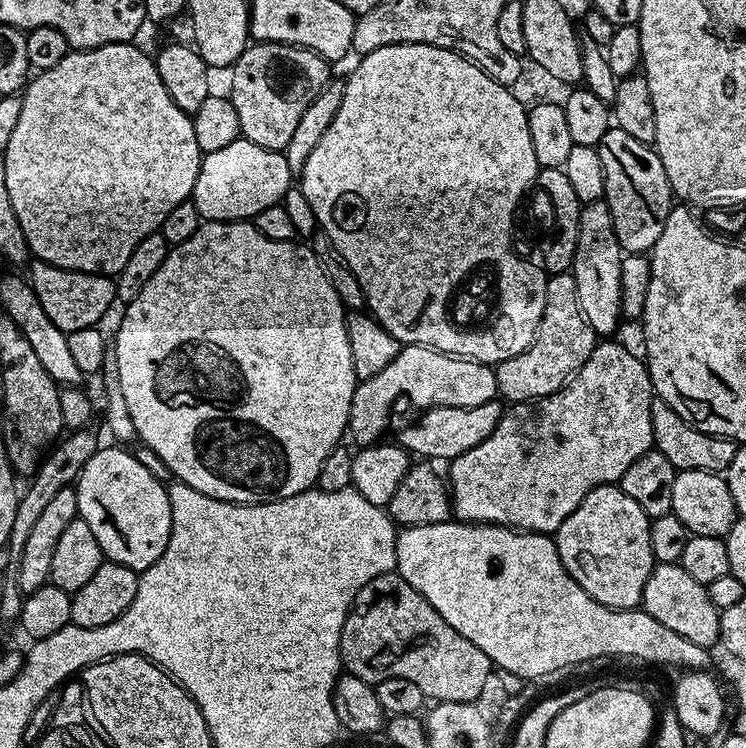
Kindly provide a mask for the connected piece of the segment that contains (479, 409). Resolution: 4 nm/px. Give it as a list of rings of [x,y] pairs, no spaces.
[[[499,399],[482,402],[482,406],[430,408],[421,411],[417,415],[420,417],[413,424],[406,425],[397,436],[394,436],[394,440],[405,452],[421,461],[444,460],[443,462],[450,462],[454,458],[458,458],[458,454],[466,454],[466,450],[474,450],[474,446],[478,446],[478,442],[490,438],[490,434],[494,434],[494,426],[498,426],[505,411],[505,405]]]

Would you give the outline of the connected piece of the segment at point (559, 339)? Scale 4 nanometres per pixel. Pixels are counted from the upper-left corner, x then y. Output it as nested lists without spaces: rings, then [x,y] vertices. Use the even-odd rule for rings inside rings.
[[[571,271],[551,273],[546,282],[546,310],[542,310],[542,322],[538,326],[534,342],[522,354],[514,358],[506,358],[506,362],[495,365],[497,393],[512,404],[535,402],[544,396],[554,394],[576,375],[576,371],[583,366],[586,358],[590,358],[590,354],[596,349],[597,343],[596,331],[592,329],[590,322],[580,309],[578,286],[574,282]]]

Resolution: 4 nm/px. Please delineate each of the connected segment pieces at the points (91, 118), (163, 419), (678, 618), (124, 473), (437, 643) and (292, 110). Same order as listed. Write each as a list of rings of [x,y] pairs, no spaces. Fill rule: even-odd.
[[[129,42],[69,50],[62,62],[50,66],[50,70],[45,72],[36,72],[23,89],[22,115],[18,118],[18,126],[14,130],[14,135],[10,137],[10,142],[2,149],[2,158],[6,162],[6,186],[10,189],[10,202],[14,206],[14,214],[18,214],[22,234],[26,234],[28,251],[37,261],[66,271],[119,277],[126,262],[130,262],[130,254],[134,254],[138,242],[142,242],[142,238],[150,238],[150,234],[159,232],[162,222],[166,222],[166,214],[170,214],[174,206],[191,197],[202,159],[198,137],[194,135],[194,122],[191,115],[183,112],[178,102],[170,98],[170,90],[162,86],[155,59],[134,45],[135,43]]]
[[[209,220],[201,223],[190,238],[181,244],[173,244],[169,247],[166,254],[166,262],[158,266],[158,270],[153,276],[140,288],[134,299],[127,301],[124,317],[120,320],[120,329],[114,336],[114,351],[116,361],[118,362],[118,378],[120,379],[120,389],[122,394],[126,394],[126,407],[130,410],[130,418],[134,418],[134,430],[136,431],[139,443],[143,447],[154,450],[158,458],[167,466],[169,473],[179,483],[190,486],[210,498],[225,500],[231,504],[265,504],[274,502],[282,498],[290,498],[299,492],[309,491],[315,485],[318,478],[318,470],[322,470],[322,462],[326,462],[326,454],[330,454],[341,443],[340,440],[348,432],[348,415],[350,414],[350,402],[354,398],[354,390],[358,383],[354,374],[354,358],[350,358],[350,338],[346,338],[346,322],[344,321],[346,309],[344,303],[334,294],[334,286],[330,286],[330,278],[322,270],[318,258],[313,254],[311,247],[307,243],[297,242],[296,240],[287,240],[286,242],[274,242],[274,238],[266,238],[256,229],[255,223],[242,220]]]
[[[678,562],[653,567],[650,578],[646,578],[642,610],[650,614],[650,618],[662,622],[666,630],[674,630],[674,634],[682,634],[682,638],[694,642],[694,646],[712,650],[720,643],[720,609],[710,602],[706,585],[686,574]]]
[[[120,446],[101,447],[86,462],[74,485],[78,516],[90,526],[107,559],[142,573],[166,550],[172,529],[172,503],[168,489],[131,451]]]
[[[393,570],[366,582],[362,590],[352,603],[352,609],[348,612],[346,622],[342,626],[340,635],[340,663],[343,671],[349,676],[362,678],[362,682],[376,685],[386,678],[406,678],[415,682],[425,698],[432,702],[458,702],[459,704],[470,704],[479,701],[484,687],[488,684],[488,675],[494,672],[494,665],[470,638],[462,638],[410,582],[401,578],[400,573]]]
[[[249,43],[230,68],[230,73],[232,72],[230,99],[234,111],[238,113],[241,137],[254,142],[254,146],[283,152],[284,147],[290,142],[291,136],[294,135],[294,130],[298,127],[298,122],[306,111],[306,106],[330,83],[328,68],[330,68],[329,61],[323,60],[320,55],[309,48],[294,46],[293,44]]]

